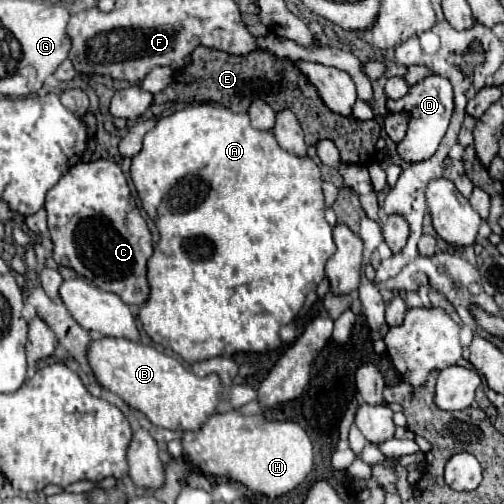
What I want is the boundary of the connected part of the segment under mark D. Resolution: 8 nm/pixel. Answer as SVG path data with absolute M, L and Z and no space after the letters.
M428 75L420 83L412 85L402 99L398 99L398 101L388 99L388 111L396 113L396 111L402 111L402 107L408 111L408 131L406 131L406 137L396 147L398 157L408 163L426 161L434 155L436 147L440 145L440 139L444 137L444 133L448 129L448 121L454 111L452 85L448 83L448 79L444 79L440 75Z

